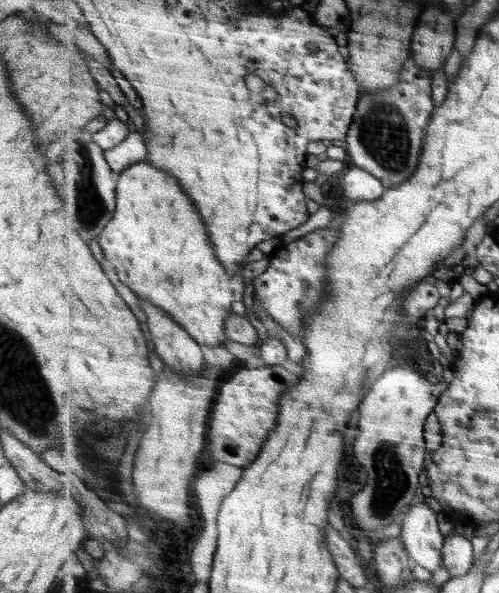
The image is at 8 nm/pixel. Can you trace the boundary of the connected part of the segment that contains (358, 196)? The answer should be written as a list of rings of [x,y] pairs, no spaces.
[[[356,165],[346,174],[344,190],[353,201],[376,201],[387,191],[376,175]]]

